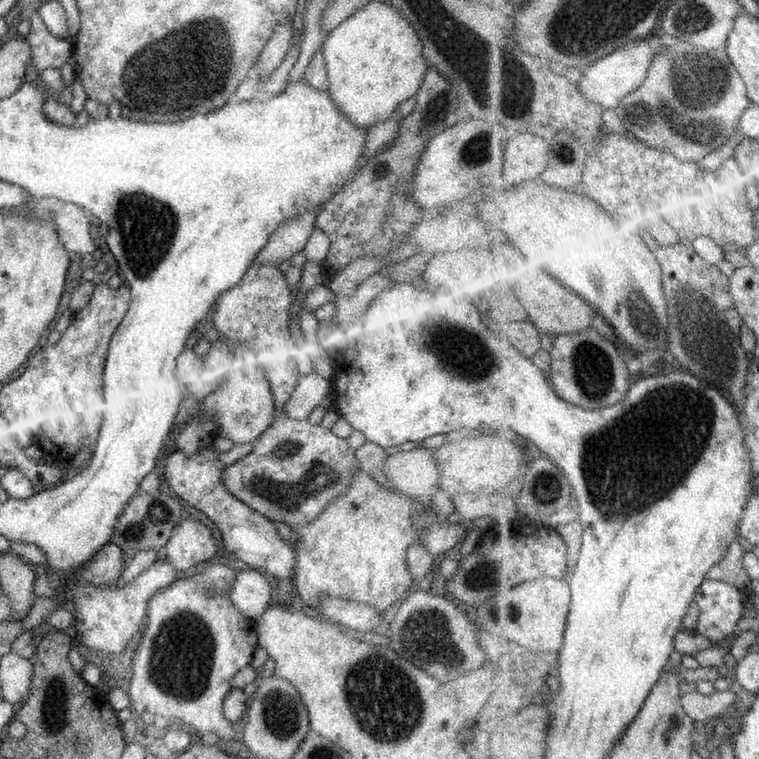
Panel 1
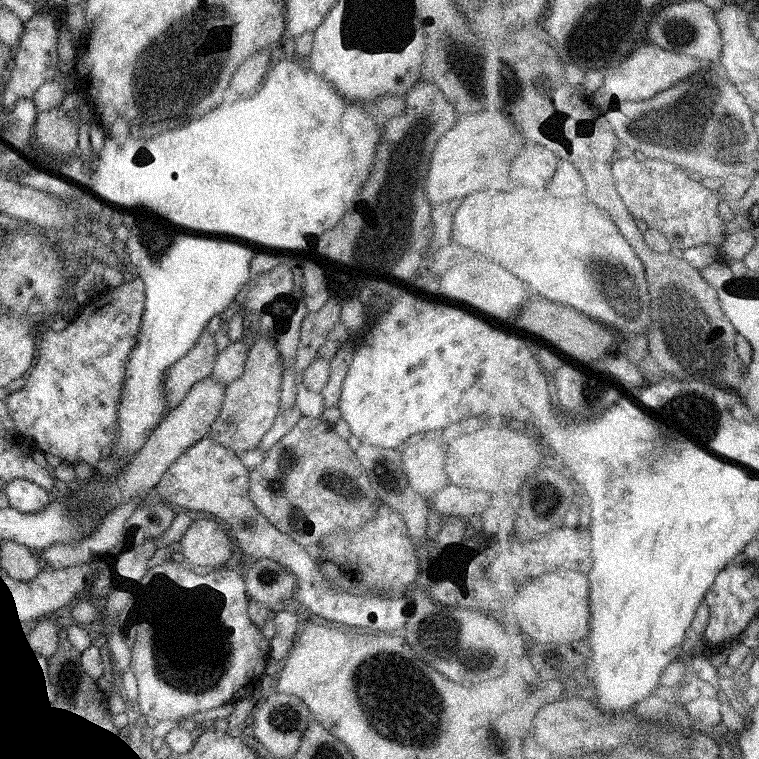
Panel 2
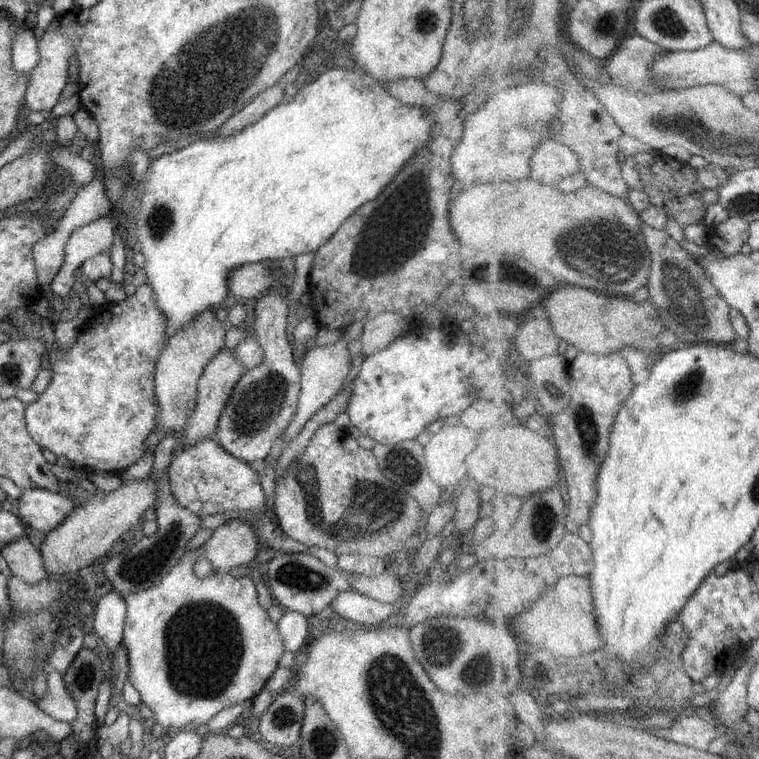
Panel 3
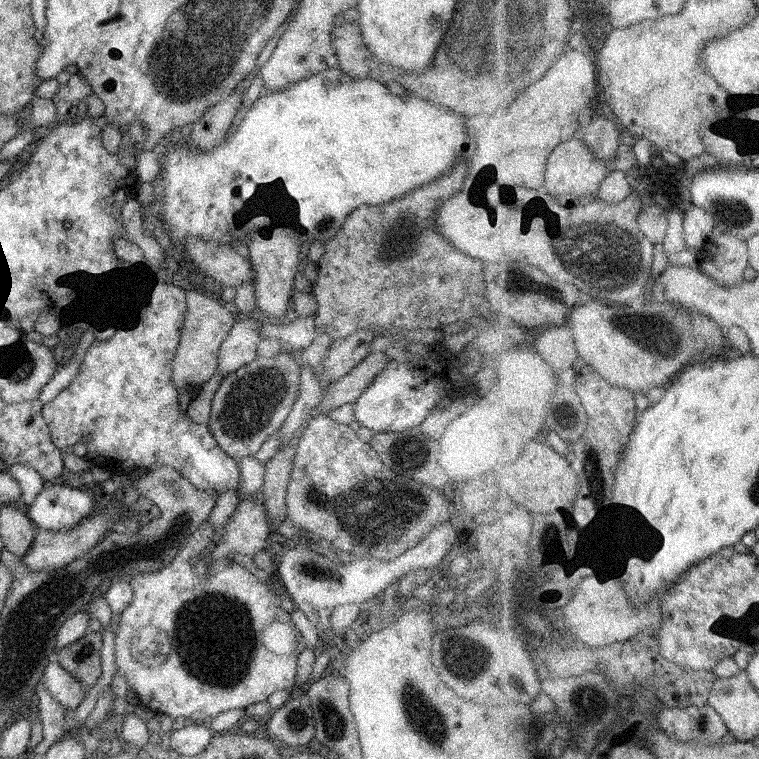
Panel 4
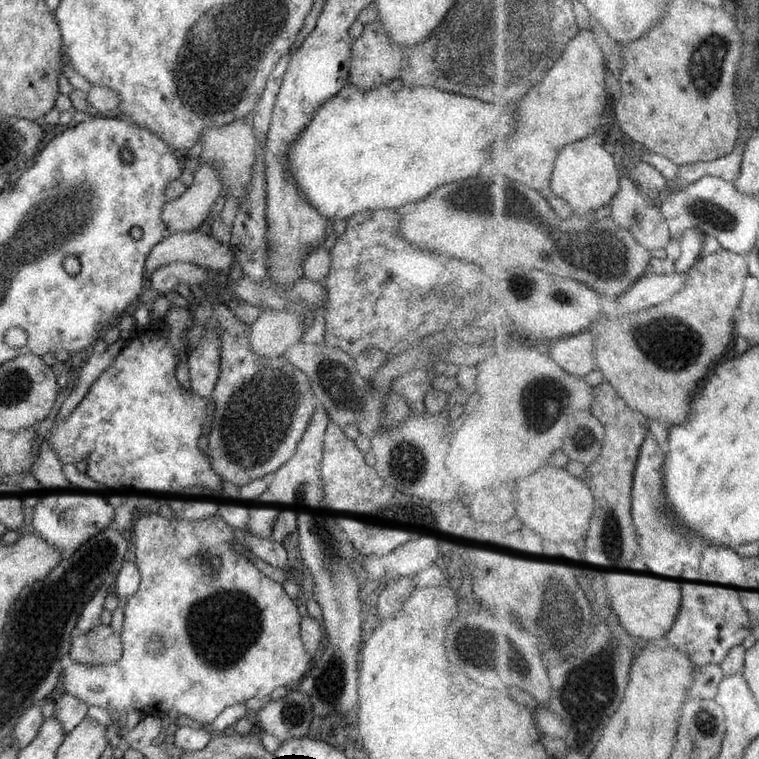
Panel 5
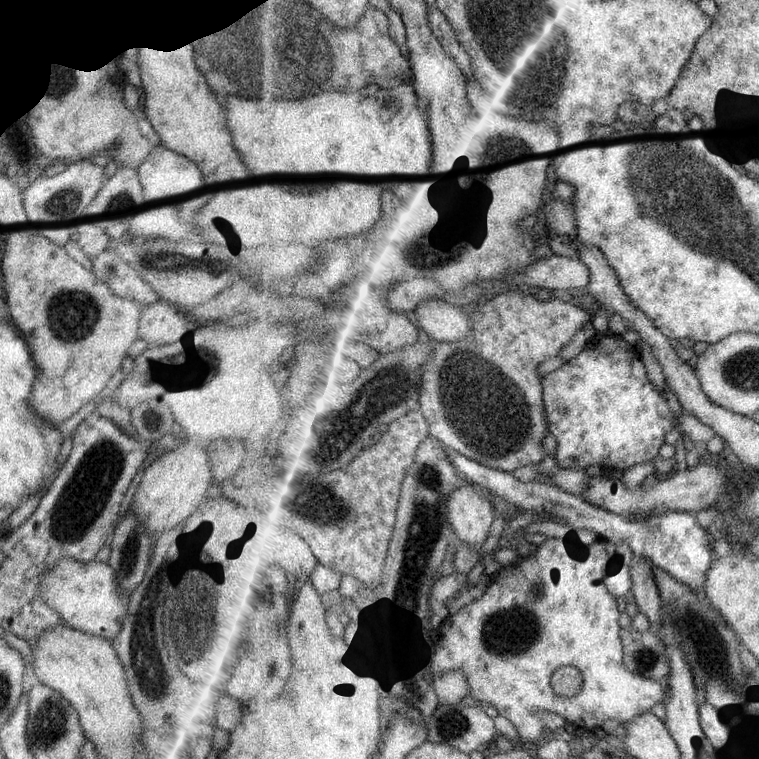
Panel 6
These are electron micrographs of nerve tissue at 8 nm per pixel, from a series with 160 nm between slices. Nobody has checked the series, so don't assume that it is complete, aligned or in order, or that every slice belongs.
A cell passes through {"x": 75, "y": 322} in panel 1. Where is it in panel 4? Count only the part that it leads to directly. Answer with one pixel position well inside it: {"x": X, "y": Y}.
{"x": 123, "y": 407}

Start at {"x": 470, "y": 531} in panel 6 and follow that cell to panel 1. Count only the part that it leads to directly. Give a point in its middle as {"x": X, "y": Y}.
{"x": 190, "y": 542}

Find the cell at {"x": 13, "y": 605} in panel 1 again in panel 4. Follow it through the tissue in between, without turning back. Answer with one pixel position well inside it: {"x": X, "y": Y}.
{"x": 15, "y": 531}

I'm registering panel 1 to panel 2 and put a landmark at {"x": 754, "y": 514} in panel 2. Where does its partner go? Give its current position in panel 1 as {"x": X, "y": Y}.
{"x": 739, "y": 525}

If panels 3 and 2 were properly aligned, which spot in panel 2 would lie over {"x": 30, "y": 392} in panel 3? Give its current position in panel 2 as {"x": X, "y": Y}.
{"x": 29, "y": 392}

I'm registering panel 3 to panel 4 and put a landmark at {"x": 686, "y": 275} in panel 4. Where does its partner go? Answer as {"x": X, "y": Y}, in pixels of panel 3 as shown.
{"x": 685, "y": 259}

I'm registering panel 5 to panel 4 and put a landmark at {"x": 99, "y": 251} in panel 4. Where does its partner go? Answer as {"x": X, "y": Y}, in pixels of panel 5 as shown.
{"x": 99, "y": 265}

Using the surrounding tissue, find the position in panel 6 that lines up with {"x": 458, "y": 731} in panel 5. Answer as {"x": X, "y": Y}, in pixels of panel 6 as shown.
{"x": 301, "y": 752}

